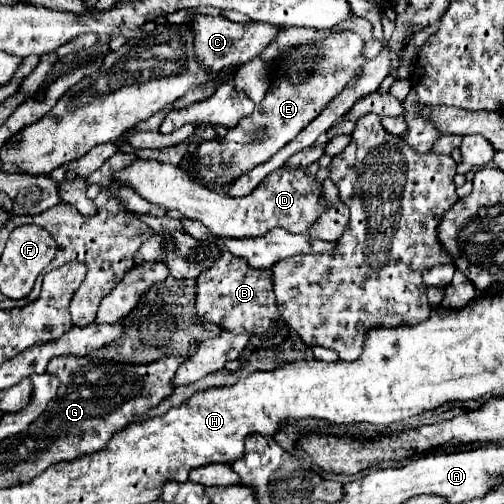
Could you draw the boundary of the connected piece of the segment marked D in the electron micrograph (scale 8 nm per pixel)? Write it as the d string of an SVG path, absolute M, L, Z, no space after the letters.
M136 160L132 166L118 172L116 180L118 184L128 180L128 184L132 184L132 188L148 202L168 210L178 210L186 218L202 222L212 234L222 238L264 236L272 228L284 228L292 234L308 236L314 222L318 222L322 212L328 208L328 202L322 196L322 186L316 182L316 176L306 172L306 168L282 166L280 170L274 170L270 176L266 176L260 186L244 198L230 198L228 194L200 186L178 166L152 160Z

